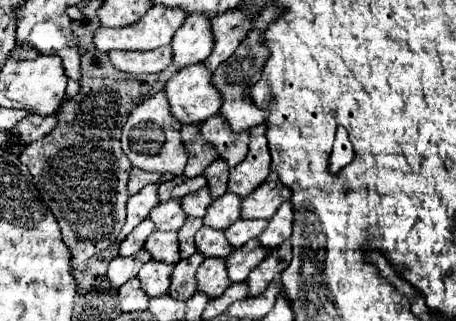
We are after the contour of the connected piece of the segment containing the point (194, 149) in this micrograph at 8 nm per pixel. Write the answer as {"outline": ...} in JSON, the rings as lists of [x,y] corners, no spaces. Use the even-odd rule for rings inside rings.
{"outline":[[[185,124],[181,128],[185,148],[189,150],[189,162],[185,168],[185,176],[199,176],[205,172],[205,168],[219,158],[217,150],[203,138],[199,136],[201,126],[199,124]]]}

